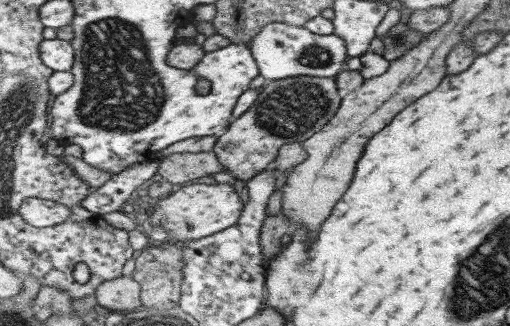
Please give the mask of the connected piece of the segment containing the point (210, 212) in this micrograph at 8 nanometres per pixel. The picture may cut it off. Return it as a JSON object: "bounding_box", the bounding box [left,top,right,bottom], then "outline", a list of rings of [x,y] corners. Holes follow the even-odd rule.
{"bounding_box":[151,184,244,242],"outline":[[[185,184],[177,187],[168,198],[158,199],[151,222],[154,227],[162,225],[168,233],[175,235],[176,241],[186,242],[189,239],[212,237],[222,230],[230,229],[230,226],[238,225],[244,207],[238,188],[232,184]],[[162,219],[166,221],[162,223]]]}

